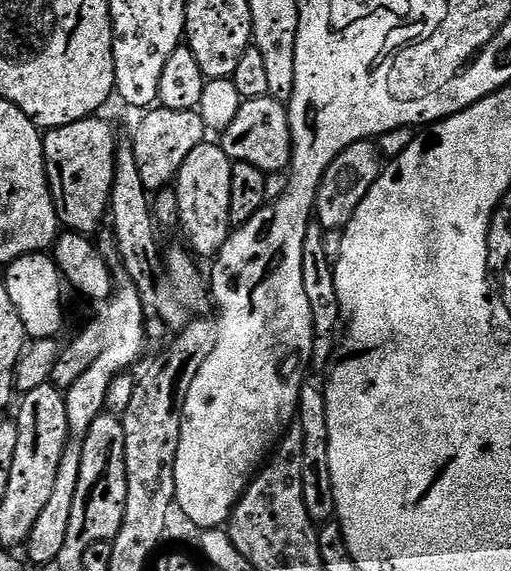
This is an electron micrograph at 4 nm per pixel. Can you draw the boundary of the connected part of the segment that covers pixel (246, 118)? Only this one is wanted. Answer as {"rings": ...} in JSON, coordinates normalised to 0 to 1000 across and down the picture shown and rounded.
{"rings":[[[497,168],[470,184],[458,214],[429,240],[427,250],[456,284],[505,291],[519,305],[558,299],[571,285],[575,233],[564,212],[564,191],[534,168]]]}

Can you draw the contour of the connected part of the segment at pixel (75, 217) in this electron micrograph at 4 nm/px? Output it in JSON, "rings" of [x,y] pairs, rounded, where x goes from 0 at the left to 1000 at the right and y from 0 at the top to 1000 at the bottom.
{"rings":[[[196,208],[155,210],[137,221],[84,233],[94,327],[102,333],[110,377],[115,378],[119,394],[135,406],[180,410],[202,385],[205,391],[215,371],[231,231]]]}

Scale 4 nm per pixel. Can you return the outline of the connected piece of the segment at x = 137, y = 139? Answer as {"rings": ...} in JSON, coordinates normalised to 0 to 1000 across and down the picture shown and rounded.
{"rings":[[[305,186],[276,203],[282,205],[258,238],[262,275],[280,324],[292,338],[303,340],[342,317],[372,263],[401,250],[403,226],[389,194],[384,193],[333,193]]]}

